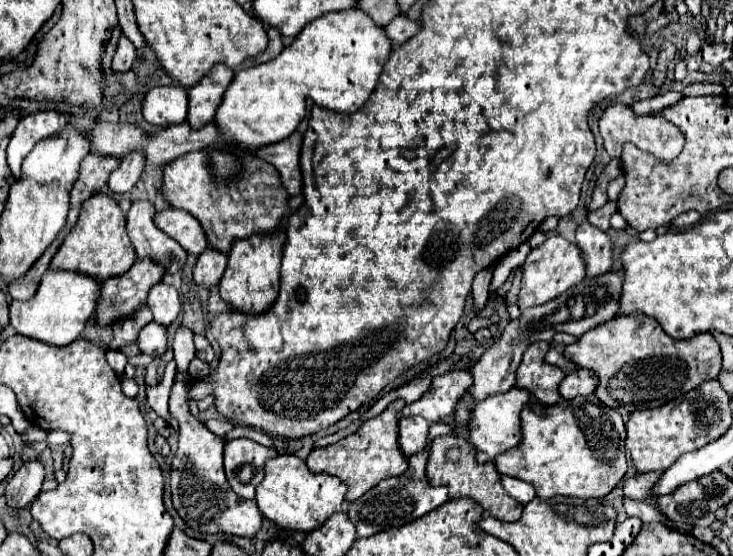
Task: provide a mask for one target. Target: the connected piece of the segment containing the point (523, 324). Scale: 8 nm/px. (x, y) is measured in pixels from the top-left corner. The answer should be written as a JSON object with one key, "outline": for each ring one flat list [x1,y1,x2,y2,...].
{"outline":[[617,270,617,272,607,272,607,274,603,274,603,276,599,276,599,278,593,278,593,280,585,278,579,286,567,290,567,294,561,294,559,298,555,298,555,300,551,300,551,302,547,302,547,304,541,304,541,306,535,306,535,308,527,308,527,310,523,310,523,314,521,314,517,320,511,320,511,322,505,326,505,330,495,338,495,342,483,352,483,356,481,356,481,358,473,364,473,368,471,368,473,384,471,384,471,388,465,392,465,394,469,394,469,396,473,398,471,412,473,412,473,408,475,408,481,400,485,400,485,398,489,398,489,396,495,396,495,394,505,394,505,392,509,392,509,390,515,386,515,372,517,372,517,366,519,366,519,362,521,362,521,358,523,358,523,352,529,348,531,342,539,342,539,340,551,342,557,332,573,334,573,336,579,338,579,336,585,334,587,330,591,330,591,328,595,328,595,326,599,326,599,324,603,324,603,322,615,318,615,316,617,316,619,294,621,294,621,282,623,282,623,274,619,274,619,270]]}

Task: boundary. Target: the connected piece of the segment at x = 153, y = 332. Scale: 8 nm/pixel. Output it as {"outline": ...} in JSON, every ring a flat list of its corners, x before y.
{"outline":[[149,322,149,326,141,330,137,344,139,344,143,354,149,354,153,358,163,356,167,352,169,332,167,332,165,326,159,326,157,322]]}

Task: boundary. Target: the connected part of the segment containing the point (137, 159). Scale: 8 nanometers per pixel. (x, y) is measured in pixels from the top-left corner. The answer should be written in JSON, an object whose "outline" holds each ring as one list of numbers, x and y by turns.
{"outline":[[129,154,125,160,121,160,121,166,115,172,111,172,111,176,107,180,109,192,111,194,127,194,141,178,143,168,145,168,143,154]]}

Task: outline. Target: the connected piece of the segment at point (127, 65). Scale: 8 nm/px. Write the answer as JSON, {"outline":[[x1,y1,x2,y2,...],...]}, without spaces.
{"outline":[[121,36,119,46,117,46,117,54,113,58,113,70,127,72,127,70,131,70,133,60,135,60,135,46,125,36]]}

